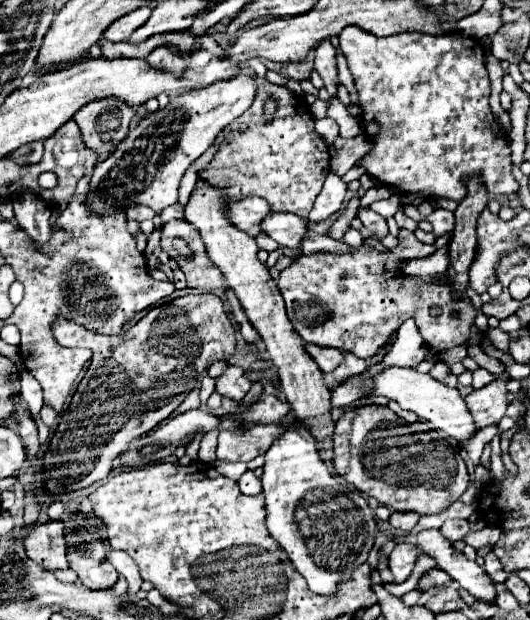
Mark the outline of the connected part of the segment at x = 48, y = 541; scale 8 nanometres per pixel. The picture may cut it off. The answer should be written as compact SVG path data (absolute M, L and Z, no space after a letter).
M48 521L32 527L24 537L24 549L32 561L48 571L68 569L62 521Z

